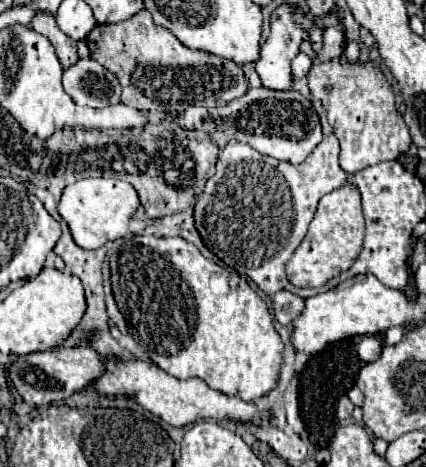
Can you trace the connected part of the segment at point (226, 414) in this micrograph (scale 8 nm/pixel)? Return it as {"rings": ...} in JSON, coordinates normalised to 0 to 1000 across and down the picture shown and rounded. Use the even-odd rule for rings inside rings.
{"rings":[[[251,769],[251,794],[214,820],[237,846],[308,846],[336,876],[378,893],[406,914],[434,914],[467,897],[552,897],[552,901],[594,901],[603,884],[599,863],[575,863],[561,850],[533,850],[514,837],[486,829],[472,812],[411,812],[378,794],[364,782],[345,782],[336,769],[322,773],[270,773]]]}

